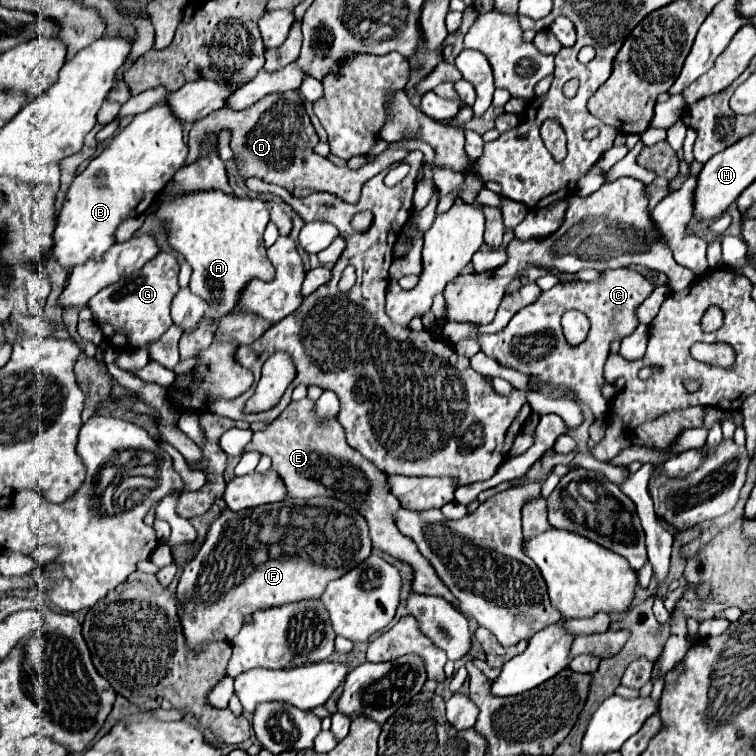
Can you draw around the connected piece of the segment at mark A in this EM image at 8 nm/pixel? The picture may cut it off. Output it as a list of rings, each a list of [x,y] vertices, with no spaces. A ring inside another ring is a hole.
[[[195,192],[175,198],[165,196],[155,214],[169,228],[171,248],[181,252],[193,268],[191,292],[211,306],[215,318],[235,312],[239,296],[251,280],[271,282],[275,278],[263,244],[263,230],[269,222],[269,210],[263,200],[247,200],[223,192]]]

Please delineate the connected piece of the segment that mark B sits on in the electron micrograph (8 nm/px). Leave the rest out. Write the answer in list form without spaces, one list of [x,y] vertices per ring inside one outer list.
[[[165,102],[133,116],[131,124],[115,134],[111,144],[75,176],[53,232],[57,262],[63,268],[73,268],[89,258],[97,260],[101,252],[115,244],[117,226],[125,218],[135,216],[139,204],[145,210],[153,204],[165,184],[183,166],[187,152],[181,120],[177,120]]]

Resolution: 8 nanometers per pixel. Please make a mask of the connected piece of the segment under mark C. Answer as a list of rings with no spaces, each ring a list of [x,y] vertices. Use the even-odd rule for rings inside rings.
[[[631,268],[603,270],[601,278],[595,282],[553,286],[551,290],[541,292],[541,296],[533,304],[521,308],[501,332],[479,336],[481,350],[505,368],[519,370],[521,374],[539,378],[547,384],[569,388],[575,394],[575,398],[591,406],[595,418],[601,420],[607,412],[607,400],[601,396],[601,386],[605,382],[603,364],[609,356],[609,346],[615,340],[623,340],[639,326],[635,310],[641,306],[645,298],[649,298],[653,288],[653,282],[649,282]],[[567,310],[579,310],[591,322],[589,338],[585,340],[585,344],[579,344],[577,348],[569,348],[561,332],[559,322],[563,312]]]

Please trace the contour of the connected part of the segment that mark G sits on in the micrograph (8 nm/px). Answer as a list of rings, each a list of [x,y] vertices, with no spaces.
[[[161,252],[153,260],[149,260],[149,264],[141,268],[141,272],[125,276],[125,280],[119,280],[117,284],[97,292],[89,300],[89,308],[93,310],[95,322],[101,326],[105,340],[117,348],[145,348],[149,342],[157,340],[173,324],[169,316],[169,304],[173,296],[179,292],[177,276],[179,264],[175,256]]]

